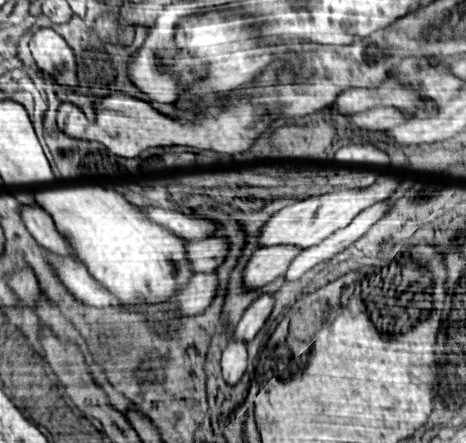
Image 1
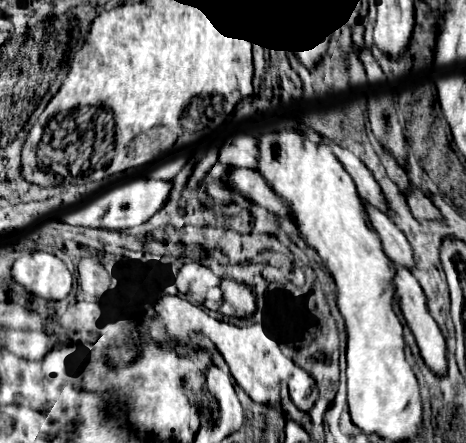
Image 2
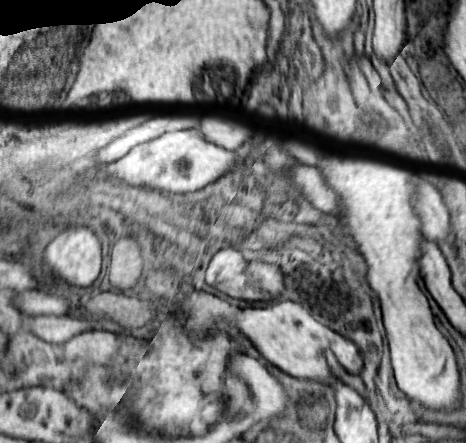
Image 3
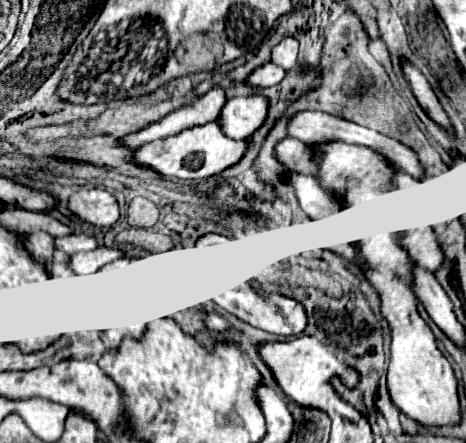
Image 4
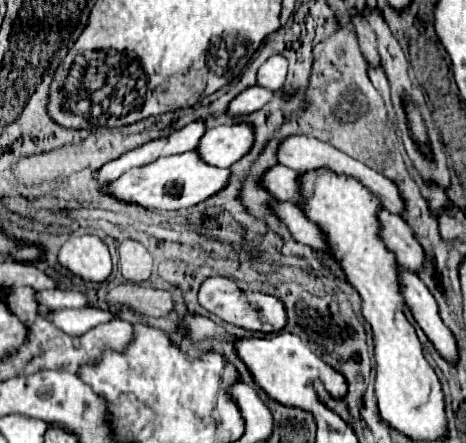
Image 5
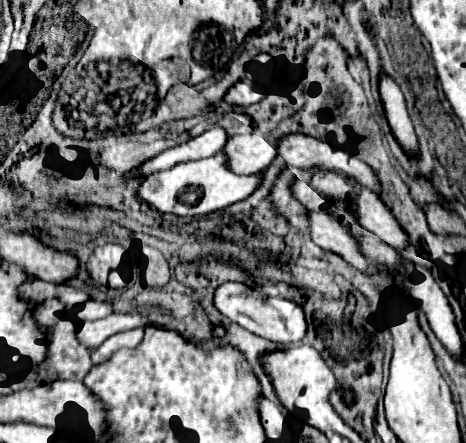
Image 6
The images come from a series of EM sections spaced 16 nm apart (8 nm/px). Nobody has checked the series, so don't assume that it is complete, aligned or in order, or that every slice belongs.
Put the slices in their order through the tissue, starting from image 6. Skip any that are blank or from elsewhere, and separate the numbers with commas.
6, 4, 5, 3, 2, 1

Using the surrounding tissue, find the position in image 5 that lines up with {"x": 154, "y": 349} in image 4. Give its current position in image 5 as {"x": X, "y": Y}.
{"x": 136, "y": 358}

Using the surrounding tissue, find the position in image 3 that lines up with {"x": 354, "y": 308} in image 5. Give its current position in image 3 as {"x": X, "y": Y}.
{"x": 361, "y": 275}

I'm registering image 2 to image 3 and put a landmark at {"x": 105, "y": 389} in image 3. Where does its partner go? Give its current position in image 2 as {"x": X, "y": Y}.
{"x": 110, "y": 369}

